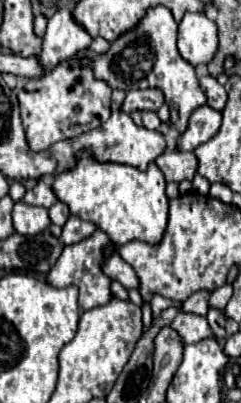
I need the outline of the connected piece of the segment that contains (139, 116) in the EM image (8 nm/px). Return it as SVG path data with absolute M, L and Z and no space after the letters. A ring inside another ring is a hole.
M134 111L130 117L134 119L134 123L138 123L146 129L158 129L162 123L154 111Z

